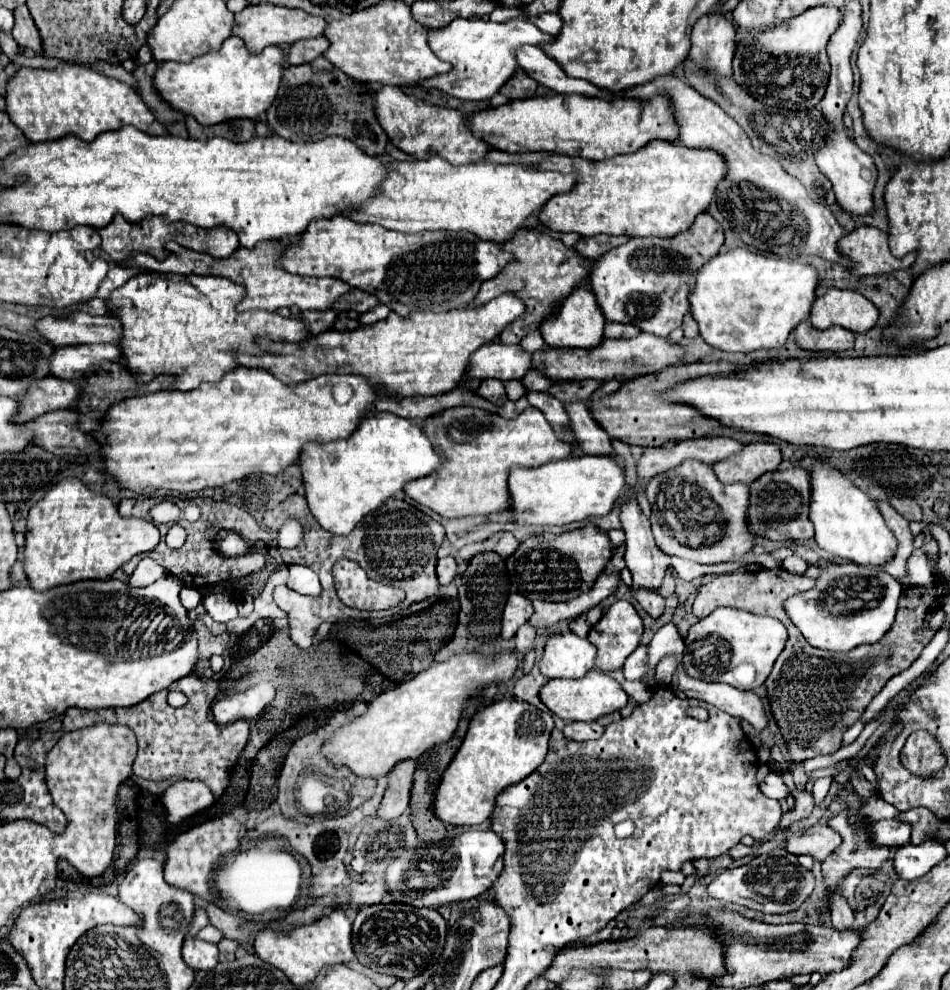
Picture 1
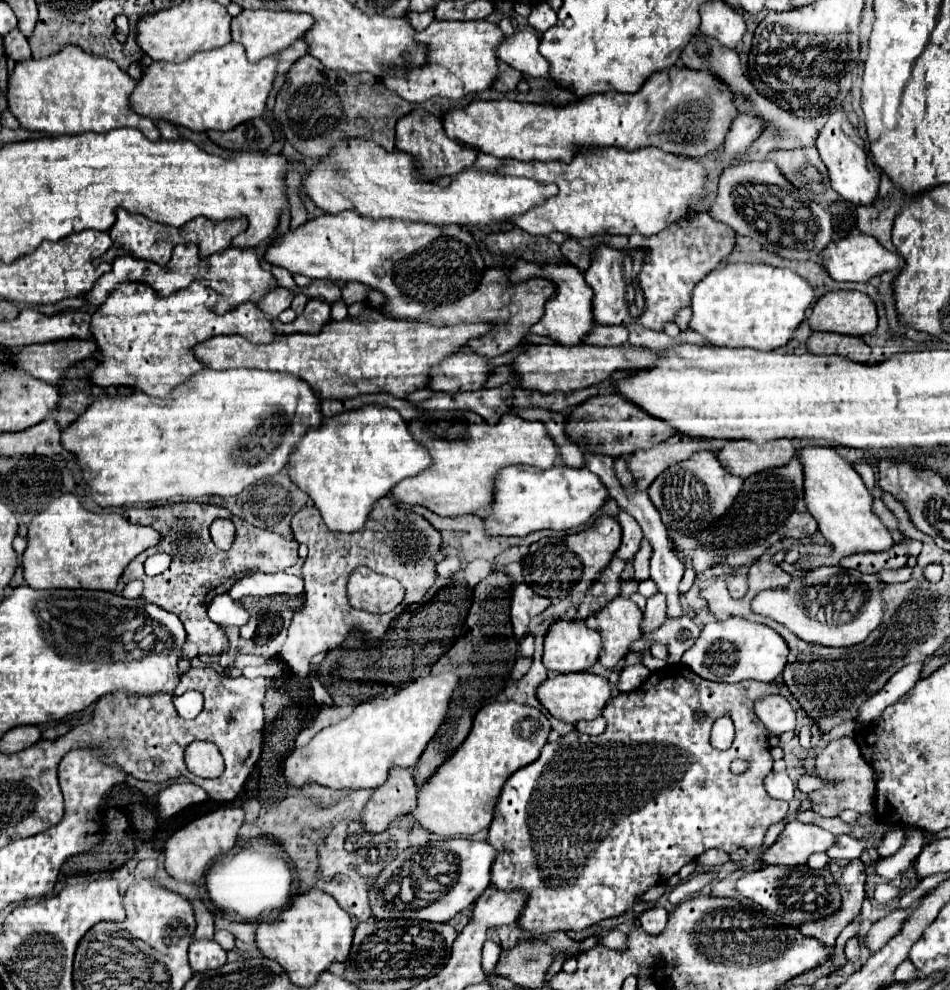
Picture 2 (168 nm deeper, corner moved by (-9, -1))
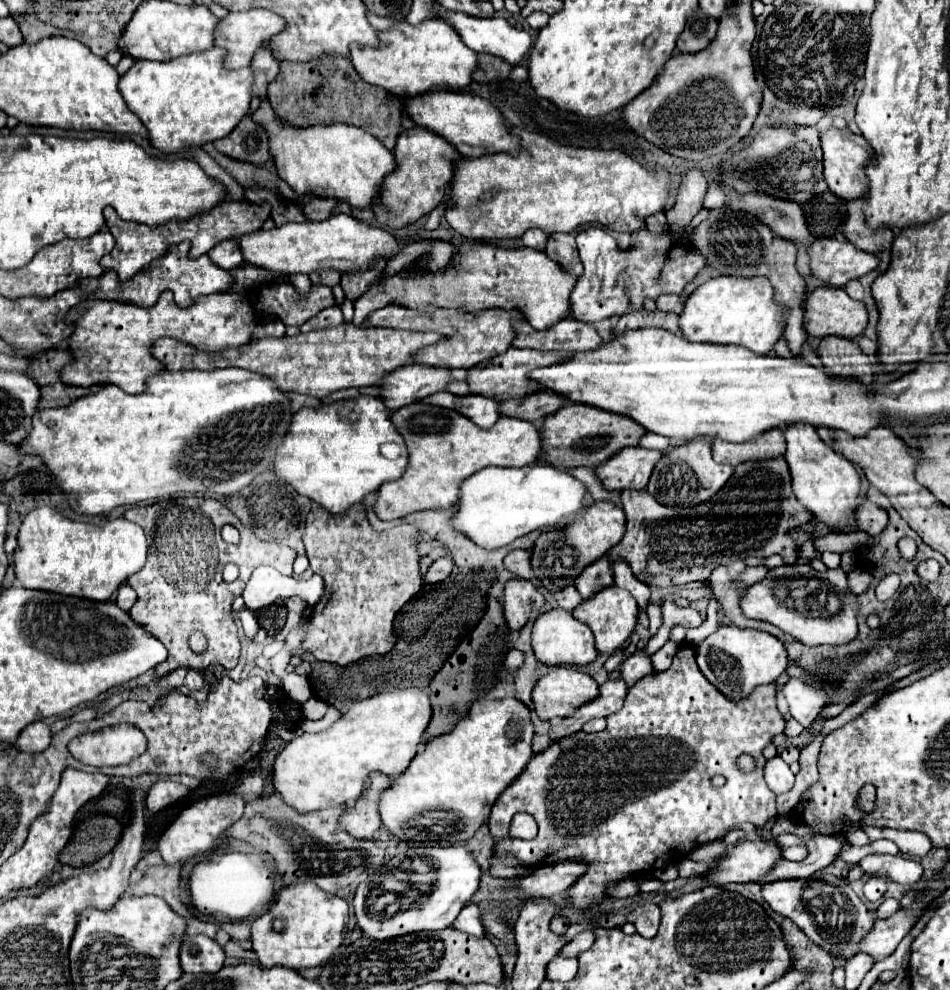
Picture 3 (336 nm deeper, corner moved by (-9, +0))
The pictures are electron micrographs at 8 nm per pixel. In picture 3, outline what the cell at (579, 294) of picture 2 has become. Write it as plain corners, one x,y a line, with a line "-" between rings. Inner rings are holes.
486,243
460,245
458,257
450,269
442,273
422,273
422,277
406,277
406,273
396,273
392,277
382,277
372,283
368,291
354,301
352,323
362,323
372,311
386,305
408,305
414,309
522,309
524,319
534,329
546,329
566,317
570,317
570,293
576,279
566,273
558,263
550,261
546,253
530,247
496,247

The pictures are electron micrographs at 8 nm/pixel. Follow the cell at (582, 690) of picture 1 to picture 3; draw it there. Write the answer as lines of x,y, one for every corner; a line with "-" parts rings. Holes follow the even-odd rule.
554,667
538,679
532,703
542,721
562,719
598,695
598,683
572,667

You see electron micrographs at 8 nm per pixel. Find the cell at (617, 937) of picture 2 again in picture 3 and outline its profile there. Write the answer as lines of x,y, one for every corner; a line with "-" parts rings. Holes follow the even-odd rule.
582,931
582,933
578,933
570,943
566,943
558,955
562,955
562,957
578,957
578,955
584,953
592,943
594,943
594,935
588,933
588,931

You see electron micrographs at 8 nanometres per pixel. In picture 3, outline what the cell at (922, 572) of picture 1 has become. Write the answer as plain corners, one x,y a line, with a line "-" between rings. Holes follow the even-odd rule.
852,569
848,573
848,593
852,593
852,595
864,593
868,589
870,581
872,581
872,575
870,573
866,573
862,569

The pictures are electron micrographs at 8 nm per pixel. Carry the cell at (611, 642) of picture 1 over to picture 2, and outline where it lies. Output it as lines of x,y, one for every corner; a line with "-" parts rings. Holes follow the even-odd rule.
614,598
606,608
592,614
586,626
602,634
600,664
614,668
630,652
630,644
642,638
642,610
630,598

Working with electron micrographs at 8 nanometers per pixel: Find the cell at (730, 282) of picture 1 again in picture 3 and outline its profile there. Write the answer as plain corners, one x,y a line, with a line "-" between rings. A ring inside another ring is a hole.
712,277
688,295
678,327
692,343
742,345
752,353
766,355
782,335
786,309
772,299
772,285
766,277

